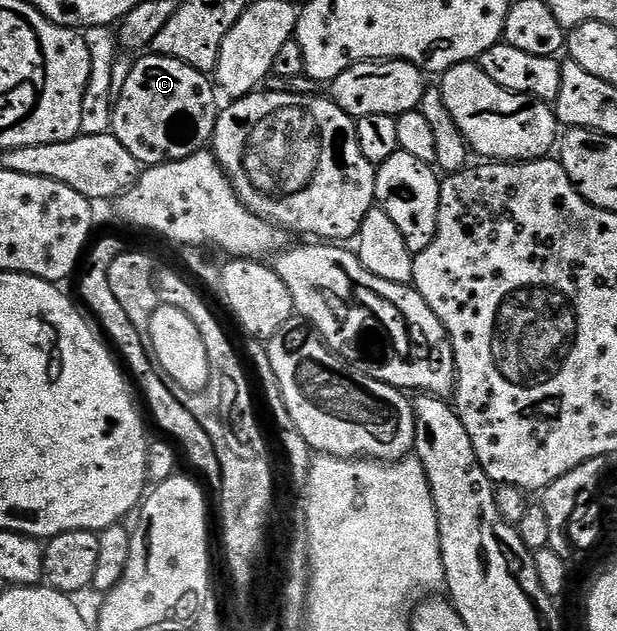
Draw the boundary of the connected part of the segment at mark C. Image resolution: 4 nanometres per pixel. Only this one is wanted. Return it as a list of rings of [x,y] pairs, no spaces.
[[[152,53],[142,54],[140,58],[134,62],[130,77],[127,78],[127,81],[123,81],[123,89],[116,92],[115,102],[112,104],[111,133],[120,141],[123,149],[127,149],[127,153],[131,153],[131,157],[137,159],[138,164],[152,165],[155,163],[172,163],[175,159],[186,159],[195,153],[206,150],[213,142],[213,134],[215,133],[215,125],[217,124],[217,116],[219,114],[219,102],[217,103],[216,94],[218,95],[218,92],[215,90],[214,80],[210,78],[206,72],[197,71],[191,65],[187,65],[183,61],[172,59],[166,55],[155,55]]]

